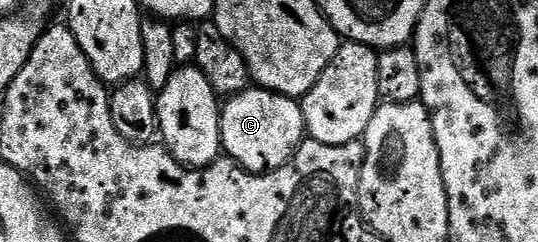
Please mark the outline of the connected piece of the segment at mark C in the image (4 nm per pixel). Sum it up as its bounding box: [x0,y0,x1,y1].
[219,86,305,172]

